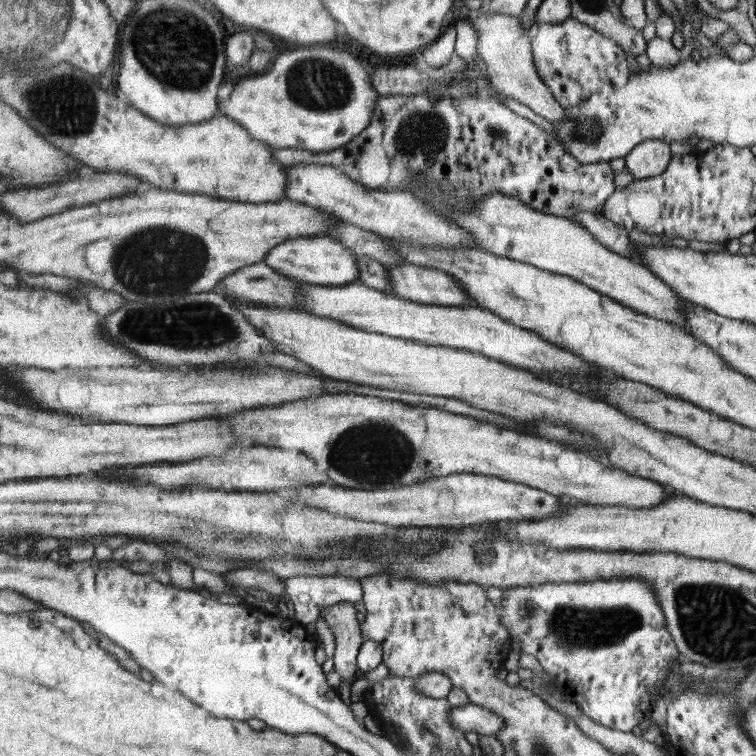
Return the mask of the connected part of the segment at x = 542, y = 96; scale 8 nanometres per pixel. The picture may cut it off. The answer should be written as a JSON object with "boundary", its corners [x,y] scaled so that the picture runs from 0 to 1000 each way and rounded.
{"boundary":[[[626,16],[619,24],[632,45],[631,73],[642,85],[644,103],[668,127],[694,138],[731,165],[749,159],[746,140],[728,124],[725,111],[716,104],[705,75],[705,50],[712,36],[692,38],[689,24],[669,17]]]}

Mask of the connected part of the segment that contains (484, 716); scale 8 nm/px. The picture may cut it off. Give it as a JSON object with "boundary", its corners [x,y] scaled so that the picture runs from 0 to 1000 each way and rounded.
{"boundary":[[[622,929],[610,935],[597,935],[594,951],[601,963],[614,970],[651,974],[667,966],[667,954],[655,942]]]}

